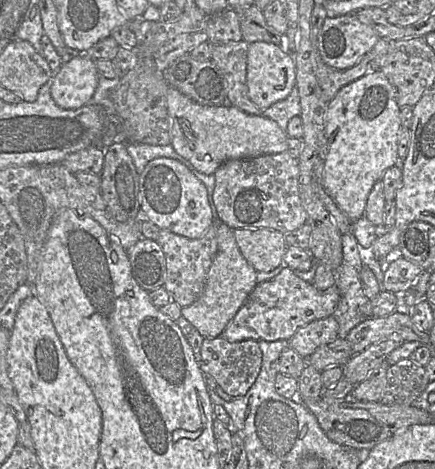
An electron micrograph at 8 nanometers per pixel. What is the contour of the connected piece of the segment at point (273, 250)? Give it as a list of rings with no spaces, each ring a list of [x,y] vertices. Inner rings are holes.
[[[269,228],[234,229],[242,256],[256,272],[270,272],[283,263],[288,248],[285,235]]]

